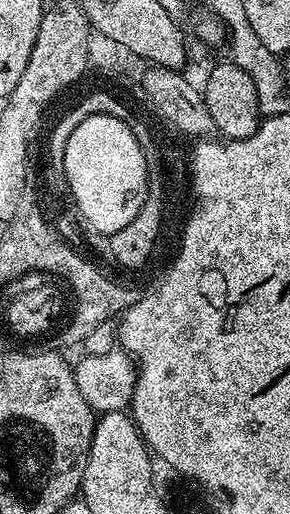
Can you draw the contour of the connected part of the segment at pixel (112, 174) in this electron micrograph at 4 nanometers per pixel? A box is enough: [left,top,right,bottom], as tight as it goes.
[61,115,147,236]

